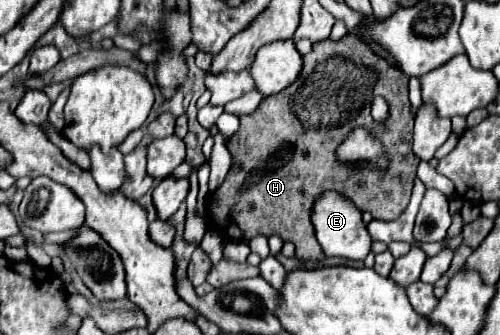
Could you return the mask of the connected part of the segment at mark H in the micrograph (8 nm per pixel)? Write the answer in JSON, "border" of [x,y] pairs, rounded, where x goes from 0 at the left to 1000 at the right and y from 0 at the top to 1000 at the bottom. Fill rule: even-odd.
{"border":[[[692,104],[676,122],[652,116],[624,134],[624,152],[604,170],[604,218],[592,230],[588,248],[580,248],[572,266],[564,266],[552,284],[540,284],[524,296],[516,325],[500,343],[480,349],[480,385],[468,397],[460,421],[460,451],[476,469],[484,487],[504,487],[504,510],[492,504],[460,504],[448,552],[420,588],[420,624],[416,654],[424,660],[428,684],[440,701],[452,701],[456,719],[500,719],[512,701],[560,701],[568,719],[584,719],[592,731],[592,767],[596,773],[648,773],[648,755],[628,707],[628,672],[620,672],[620,624],[636,582],[648,570],[672,570],[688,576],[688,588],[704,594],[708,612],[720,630],[740,630],[744,648],[764,660],[788,660],[804,642],[804,630],[820,606],[832,504],[840,475],[824,457],[824,379],[828,355],[820,337],[820,301],[816,301],[816,230],[780,194],[772,176],[748,164],[712,104]],[[744,290],[772,290],[772,307],[780,319],[776,355],[768,367],[756,367],[756,403],[760,415],[784,415],[784,481],[780,504],[772,516],[728,516],[724,528],[704,522],[696,528],[692,504],[672,499],[672,439],[688,421],[688,409],[712,379],[748,379],[740,349],[740,313]]]}

